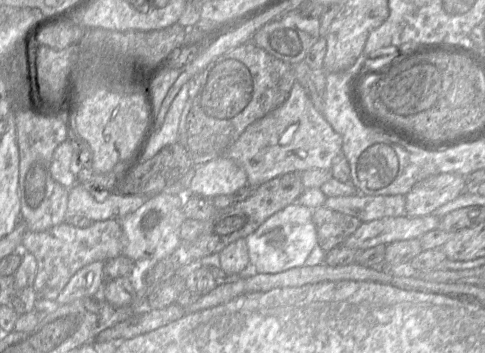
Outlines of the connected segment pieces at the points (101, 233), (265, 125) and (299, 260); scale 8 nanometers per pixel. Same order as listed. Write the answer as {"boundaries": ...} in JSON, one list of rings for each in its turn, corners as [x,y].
{"boundaries":[[[[120,221],[93,222],[89,227],[73,227],[65,222],[42,232],[26,230],[21,250],[33,254],[37,261],[37,273],[33,283],[38,298],[56,300],[71,277],[84,266],[95,261],[118,257],[123,249],[123,231]]],[[[297,81],[292,86],[287,100],[263,118],[249,125],[226,153],[226,156],[234,160],[245,171],[248,186],[251,188],[256,188],[287,173],[301,173],[312,169],[331,170],[334,161],[340,155],[342,155],[341,136],[316,109],[304,88]]],[[[293,203],[270,216],[245,240],[249,252],[249,266],[240,273],[249,277],[256,273],[279,273],[291,268],[304,266],[317,243],[317,233],[312,217],[313,210]]]]}

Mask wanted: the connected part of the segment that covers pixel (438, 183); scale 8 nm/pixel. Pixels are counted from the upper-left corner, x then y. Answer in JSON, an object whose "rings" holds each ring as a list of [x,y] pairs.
{"rings":[[[443,173],[417,182],[405,195],[406,215],[430,215],[466,191],[466,176]]]}

